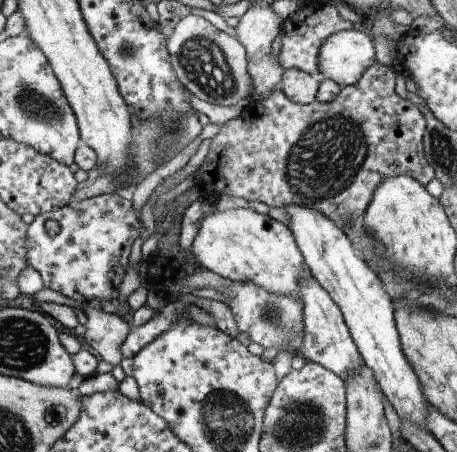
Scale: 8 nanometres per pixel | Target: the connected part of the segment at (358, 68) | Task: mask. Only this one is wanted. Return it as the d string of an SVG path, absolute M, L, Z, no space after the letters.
M353 28L332 33L319 50L317 71L341 87L356 84L378 62L370 34Z

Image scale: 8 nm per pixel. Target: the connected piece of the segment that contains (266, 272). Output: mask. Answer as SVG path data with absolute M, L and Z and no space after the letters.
M217 206L218 210L199 223L200 229L191 247L198 264L234 282L254 283L275 295L296 296L302 302L299 280L311 272L291 229L250 208Z

